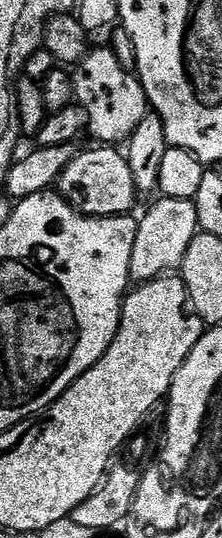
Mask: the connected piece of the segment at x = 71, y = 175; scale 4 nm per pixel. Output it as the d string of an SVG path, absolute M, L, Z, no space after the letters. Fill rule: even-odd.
M100 145L90 151L75 154L73 161L58 178L57 188L62 197L79 213L89 217L127 216L138 199L129 158L115 146Z

